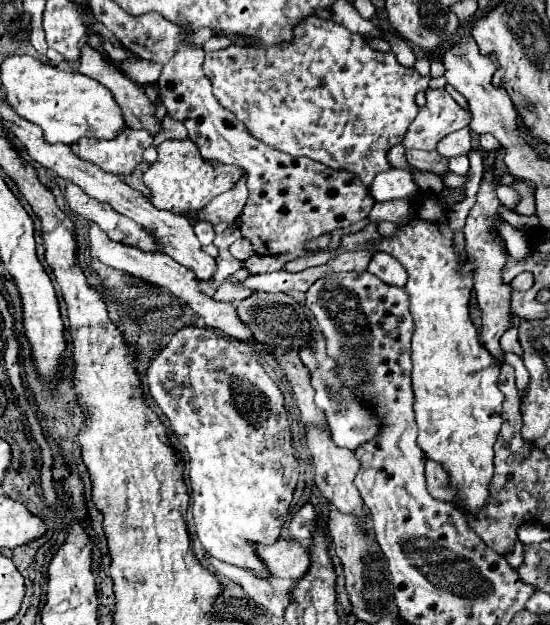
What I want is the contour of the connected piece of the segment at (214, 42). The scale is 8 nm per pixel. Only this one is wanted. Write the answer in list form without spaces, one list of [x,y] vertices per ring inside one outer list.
[[[213,37],[203,45],[203,49],[205,52],[212,52],[227,48],[231,44],[231,40],[227,37]]]

